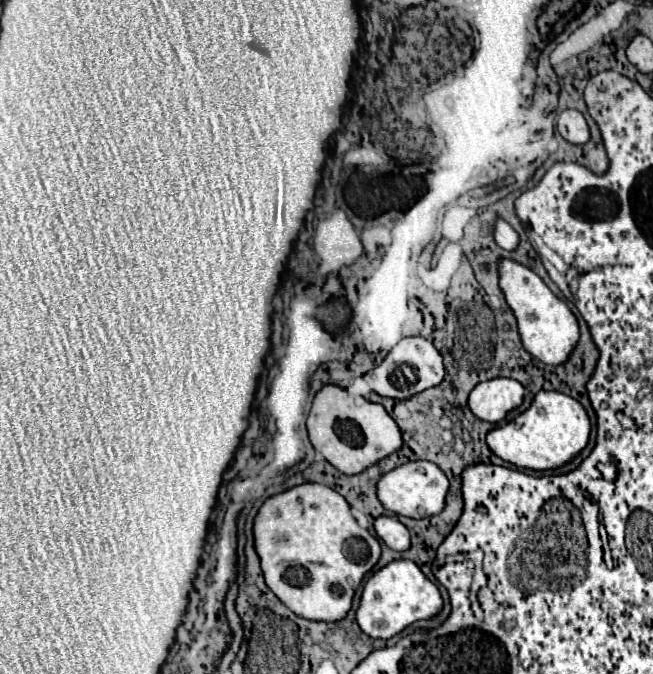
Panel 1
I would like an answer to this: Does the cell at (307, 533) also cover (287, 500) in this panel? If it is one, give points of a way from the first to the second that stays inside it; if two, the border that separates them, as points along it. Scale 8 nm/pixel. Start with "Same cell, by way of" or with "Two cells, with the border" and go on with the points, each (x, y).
Same cell, by way of (292, 518)

